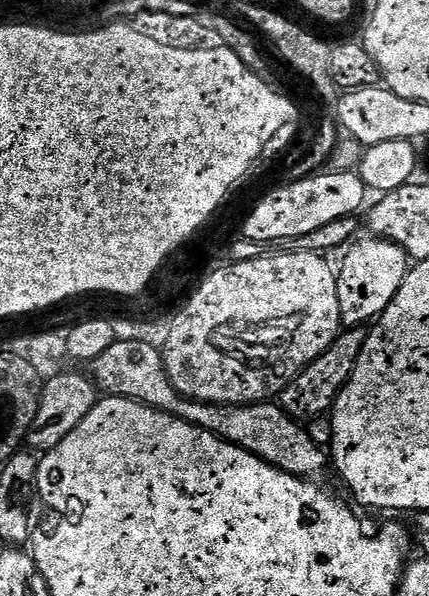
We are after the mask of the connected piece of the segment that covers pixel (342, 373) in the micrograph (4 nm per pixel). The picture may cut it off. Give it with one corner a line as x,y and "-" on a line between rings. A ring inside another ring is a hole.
348,328
336,335
331,348
322,352
305,370
289,382
288,387
278,395
280,407
297,420
323,418
331,411
336,397
348,383
348,377
354,372
354,364
364,347
365,331
360,328

